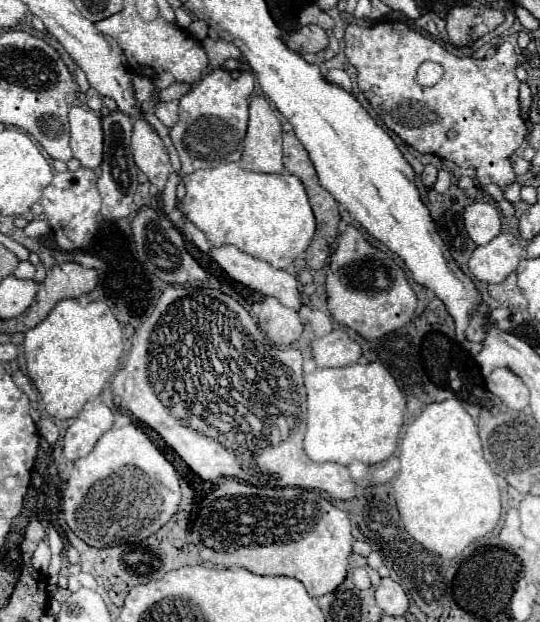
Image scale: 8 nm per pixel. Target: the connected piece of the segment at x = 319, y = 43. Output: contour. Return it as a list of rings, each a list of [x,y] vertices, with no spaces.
[[[306,25],[300,27],[298,31],[286,35],[286,43],[290,49],[304,49],[308,53],[316,53],[316,51],[324,51],[328,47],[328,35],[322,27],[318,25]]]

